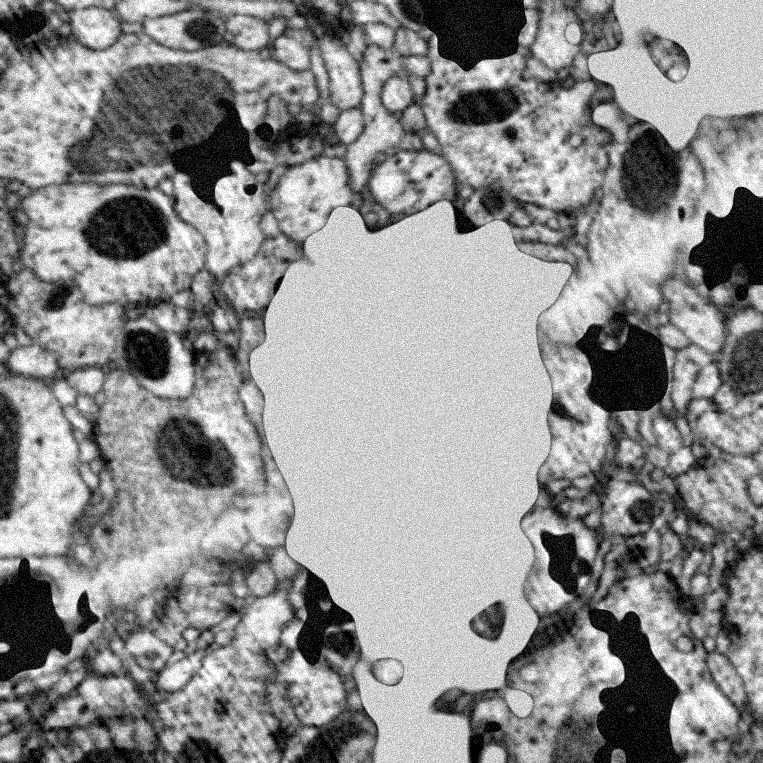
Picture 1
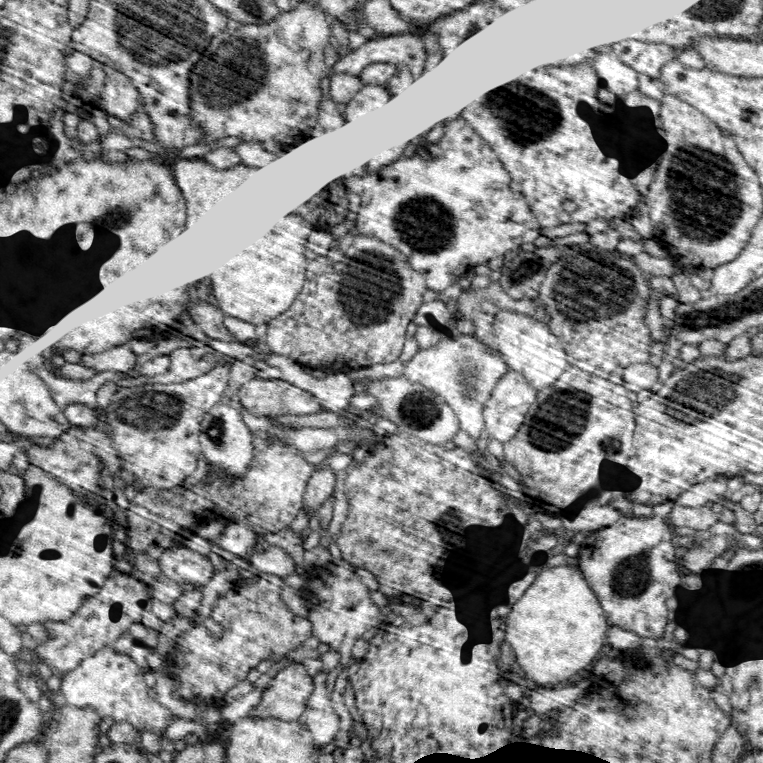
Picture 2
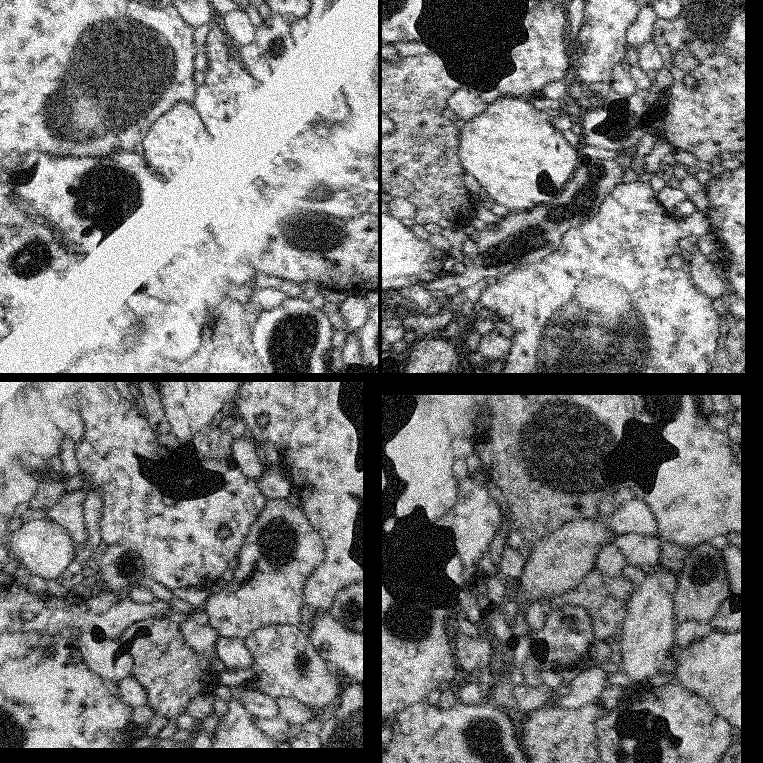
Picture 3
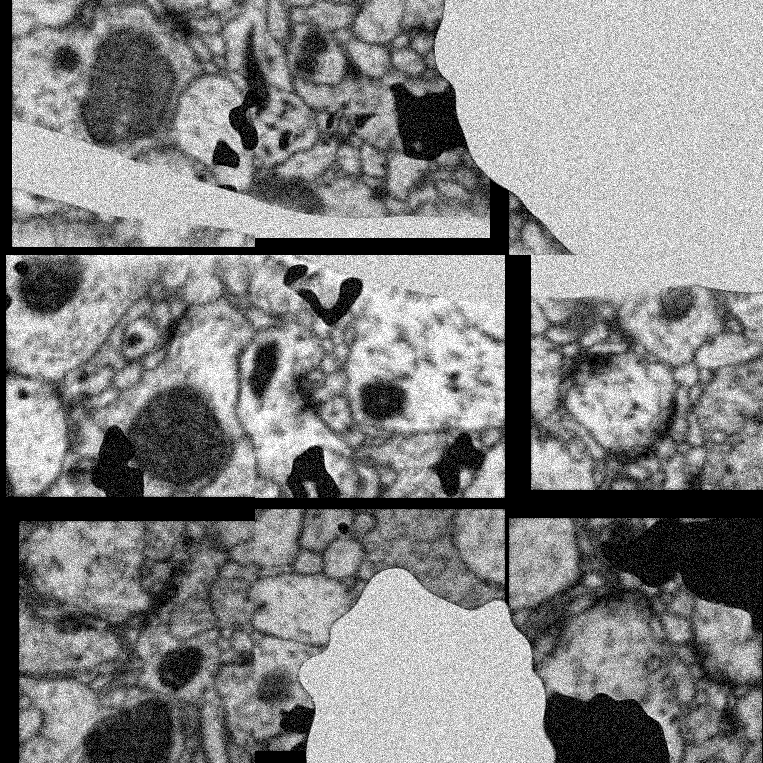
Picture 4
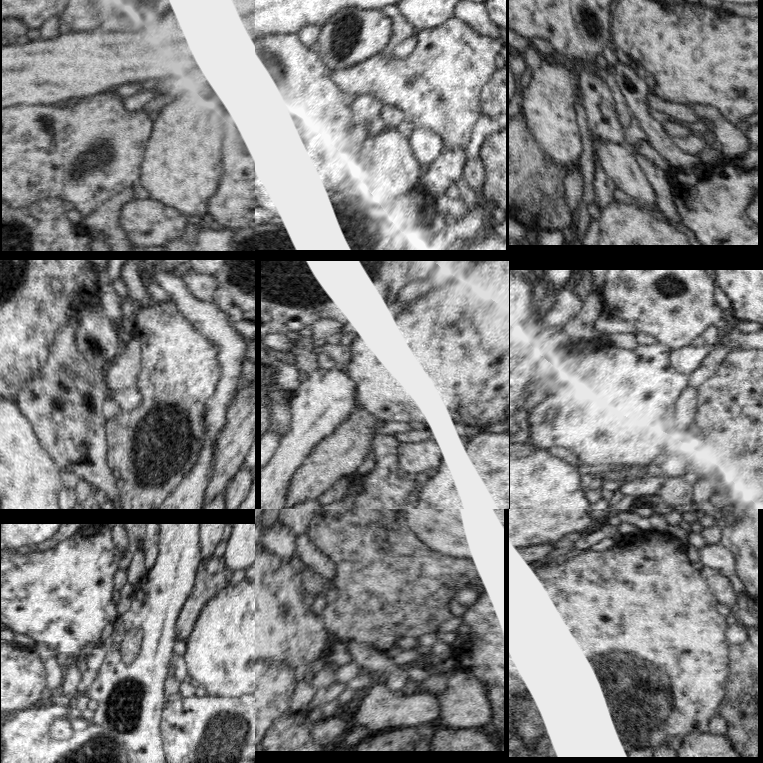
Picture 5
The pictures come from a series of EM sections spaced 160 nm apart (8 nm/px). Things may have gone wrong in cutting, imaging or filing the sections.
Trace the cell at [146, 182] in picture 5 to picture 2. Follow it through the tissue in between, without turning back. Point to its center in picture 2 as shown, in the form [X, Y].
[258, 259]

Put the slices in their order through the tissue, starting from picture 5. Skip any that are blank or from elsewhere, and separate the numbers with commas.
5, 4, 3, 1, 2

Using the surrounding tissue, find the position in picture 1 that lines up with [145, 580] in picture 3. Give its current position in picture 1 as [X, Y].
[508, 205]

